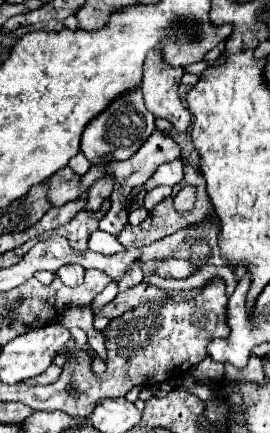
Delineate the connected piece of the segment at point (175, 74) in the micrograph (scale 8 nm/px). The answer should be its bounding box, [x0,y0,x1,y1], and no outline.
[143,52,191,132]

